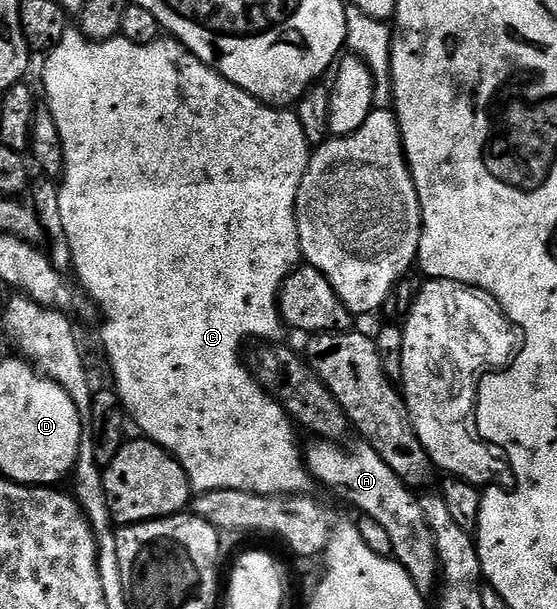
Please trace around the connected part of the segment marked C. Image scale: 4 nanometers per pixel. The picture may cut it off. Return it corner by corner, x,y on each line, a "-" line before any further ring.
70,28
70,29
69,29
69,30
68,30
68,31
67,31
67,32
66,32
66,36
62,36
62,40
61,40
61,41
60,41
60,42
59,42
59,44
58,44
58,45
56,45
56,47
55,47
55,48
53,48
53,49
52,49
52,50
49,50
49,51
47,51
47,54
46,54
46,57
45,57
45,58
48,58
48,59
46,59
46,60
45,60
45,62
44,62
44,94
45,94
45,96
46,96
46,97
48,97
48,99
46,99
46,105
47,105
47,107
48,107
48,111
49,111
49,112
51,112
51,114
52,114
52,115
53,115
53,116
54,116
54,124
58,124
58,132
59,132
59,133
60,133
60,135
61,135
61,136
62,136
62,144
63,144
63,145
64,145
64,176
63,176
63,179
62,179
62,181
61,181
61,182
60,182
60,183
59,183
59,188
60,188
60,207
61,207
61,208
62,208
62,228
63,228
63,229
64,229
64,231
65,231
65,232
66,232
66,240
70,240
70,252
71,252
71,253
72,253
72,269
73,269
73,271
74,271
74,278
75,278
75,281
76,281
76,282
77,282
77,283
78,283
78,286
79,286
79,289
80,289
80,290
81,290
81,291
83,291
83,293
84,293
84,294
85,294
85,295
87,295
87,297
88,297
88,298
89,298
89,299
91,299
91,301
92,301
92,302
93,302
93,303
94,303
94,305
95,305
95,307
96,307
96,309
97,309
97,311
99,311
99,313
100,313
100,314
101,314
101,315
102,315
102,318
103,318
103,314
104,314
104,318
105,318
105,322
104,322
104,331
102,331
102,332
101,332
101,334
100,334
100,338
101,338
101,340
102,340
102,341
104,341
104,350
105,350
105,352
106,352
106,353
108,353
108,366
109,366
109,368
110,368
110,369
112,369
112,378
113,378
113,380
114,380
114,381
116,381
116,383
114,383
114,389
115,389
115,391
116,391
116,393
117,393
117,394
119,394
119,395
120,395
120,402
121,402
121,403
122,403
122,404
123,404
123,405
124,405
124,408
125,408
125,411
126,411
126,414
127,414
127,417
128,417
128,418
129,418
129,419
131,419
131,421
132,421
132,418
133,418
133,420
134,420
134,421
136,421
136,426
137,426
137,428
138,428
138,429
140,429
140,430
137,430
137,431
139,431
139,433
140,433
140,434
141,434
141,435
143,435
143,437
145,437
145,438
147,438
147,439
148,439
148,441
150,441
150,442
156,442
156,443
157,443
157,444
159,444
159,446
161,446
161,447
162,447
162,449
164,449
164,450
165,450
165,451
166,451
166,452
167,452
167,453
168,453
168,454
170,454
170,455
172,455
172,457
174,457
174,458
176,458
176,459
177,459
177,460
178,460
178,464
182,464
182,468
183,468
183,469
184,469
184,471
185,471
185,472
186,472
186,476
187,476
187,477
188,477
188,482
189,482
189,483
190,483
190,485
191,485
191,486
192,486
192,489
193,489
193,491
196,491
196,492
203,492
203,491
205,491
205,490
241,490
241,491
242,491
242,492
250,492
250,493
251,493
251,494
266,494
266,495
269,495
269,496
300,496
300,495
303,495
303,494
304,494
304,493
305,493
305,491
307,491
307,490
304,490
304,489
306,489
306,488
307,488
307,486
308,486
308,482
309,482
309,483
310,483
310,475
309,475
309,473
308,473
308,471
307,471
307,469
306,469
306,458
305,458
305,455
304,455
304,454
303,454
303,453
302,453
302,446
301,446
301,450
300,450
300,446
299,446
299,444
298,444
298,443
296,443
296,434
297,434
297,435
298,435
298,430
297,430
297,427
296,427
296,426
295,426
295,425
294,425
294,423
293,423
293,421
292,421
292,419
291,419
291,418
289,418
289,417
288,417
288,414
287,414
287,412
285,412
285,411
284,411
284,410
283,410
283,409
282,409
282,407
280,407
280,403
279,403
279,402
277,402
277,401
276,401
276,399
275,399
275,398
273,398
273,397
272,397
272,395
271,395
271,394
269,394
269,393
268,393
268,391
267,391
267,390
265,390
265,389
264,389
264,387
263,387
263,386
261,386
261,385
260,385
260,383
259,383
259,382
257,382
257,381
256,381
256,379
255,379
255,378
253,378
253,376
252,376
252,371
251,371
251,370
249,370
249,369
248,369
248,367
247,367
247,365
245,365
245,363
244,363
244,362
243,362
243,361
242,361
242,354
241,354
241,358
240,358
240,349
242,349
242,348
243,348
243,346
244,346
244,342
248,342
248,341
250,341
250,340
251,340
251,338
260,338
260,339
256,339
256,340
276,340
276,339
279,339
279,338
276,338
276,337
278,337
278,336
279,336
279,334
280,334
280,330
281,330
281,331
282,331
282,319
281,319
281,317
280,317
280,308
279,308
279,304
280,304
280,289
281,289
281,288
282,288
282,284
283,284
283,283
284,283
284,282
285,282
285,281
286,281
286,279
287,279
287,278
289,278
289,276
290,276
290,275
292,275
292,271
293,271
293,270
295,270
295,269
296,269
296,267
297,267
297,266
299,266
299,265
301,265
301,262
302,262
302,255
301,255
301,253
300,253
300,241
299,241
299,240
298,240
298,224
297,224
297,223
296,223
296,201
297,201
297,200
298,200
298,188
299,188
299,187
300,187
300,185
301,185
301,184
302,184
302,176
303,176
303,175
304,175
304,174
305,174
305,173
306,173
306,172
307,172
307,170
308,170
308,159
309,159
309,157
310,157
310,147
309,147
309,144
308,144
308,141
307,141
307,140
306,140
306,136
305,136
305,135
304,135
304,133
303,133
303,132
302,132
302,124
301,124
301,123
300,123
300,121
299,121
299,120
298,120
298,116
297,116
297,115
296,115
296,113
294,113
294,112
293,112
293,111
292,111
292,110
291,110
291,109
288,109
288,108
284,108
284,109
280,109
280,108
277,108
277,107
274,107
274,106
269,106
269,105
268,105
268,103
266,103
266,102
261,102
261,101
260,101
260,99
259,99
259,98
257,98
257,97
256,97
256,95
254,95
254,94
248,94
248,93
247,93
247,92
245,92
245,90
243,90
243,89
242,89
242,88
238,88
238,87
237,87
237,86
236,86
236,85
234,85
234,84
233,84
233,83
232,83
232,82
231,82
231,81
230,81
230,80
226,80
226,79
225,79
225,78
224,78
224,77
223,77
223,76
221,76
221,75
220,75
220,73
219,73
219,72
218,72
218,71
217,71
217,70
211,70
211,68
209,68
209,66
208,66
208,65
206,65
206,64
205,64
205,63
204,63
204,62
203,62
203,61
202,61
202,60
198,60
198,59
197,59
197,58
195,58
195,57
194,57
194,56
193,56
193,55
192,55
192,54
191,54
191,52
190,52
190,51
189,51
189,50
187,50
187,48
185,48
185,46
184,46
184,45
182,45
182,43
181,43
181,42
177,42
177,41
175,41
175,40
161,40
161,41
159,41
159,42
155,42
155,43
154,43
154,44
146,44
146,45
145,45
145,46
139,46
139,45
138,45
138,44
134,44
134,43
133,43
133,42
131,42
131,41
130,41
130,40
126,40
126,39
125,39
125,38
124,38
124,37
122,37
122,36
117,36
117,37
115,37
115,38
111,38
111,39
110,39
110,40
106,40
106,41
105,41
105,42
92,42
92,41
90,41
90,40
89,40
89,39
88,39
88,38
87,38
87,37
86,37
86,36
85,36
85,34
82,34
82,33
80,33
80,31
79,31
79,29
76,29
76,28

